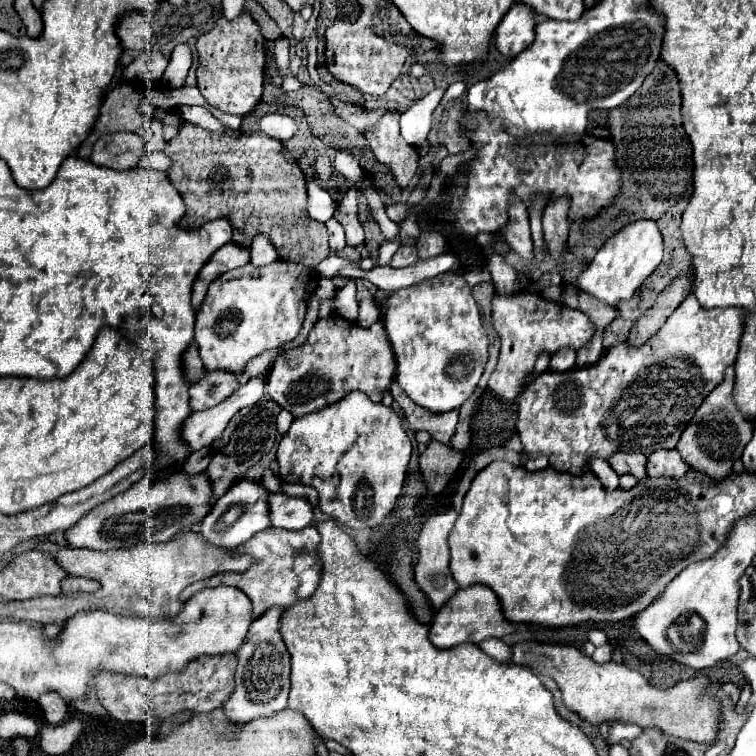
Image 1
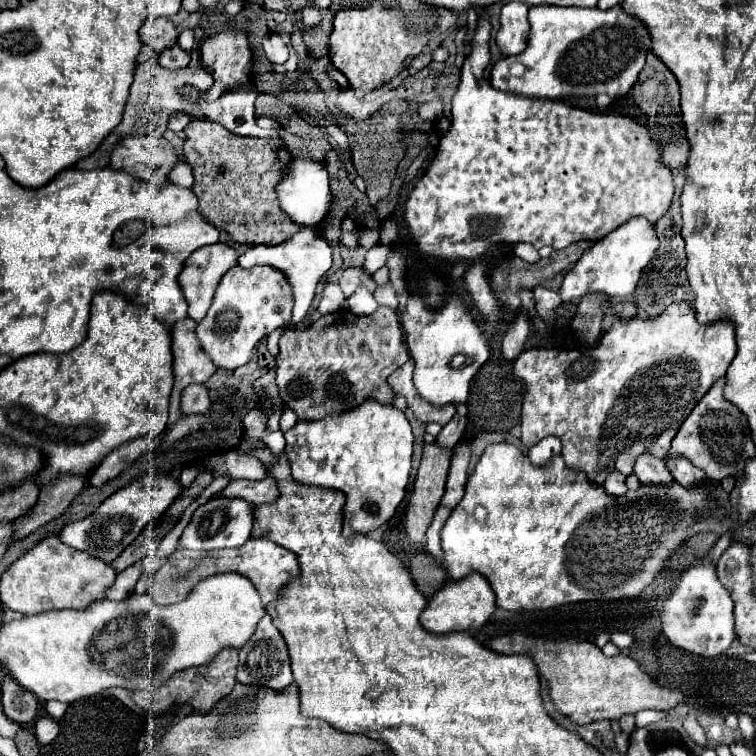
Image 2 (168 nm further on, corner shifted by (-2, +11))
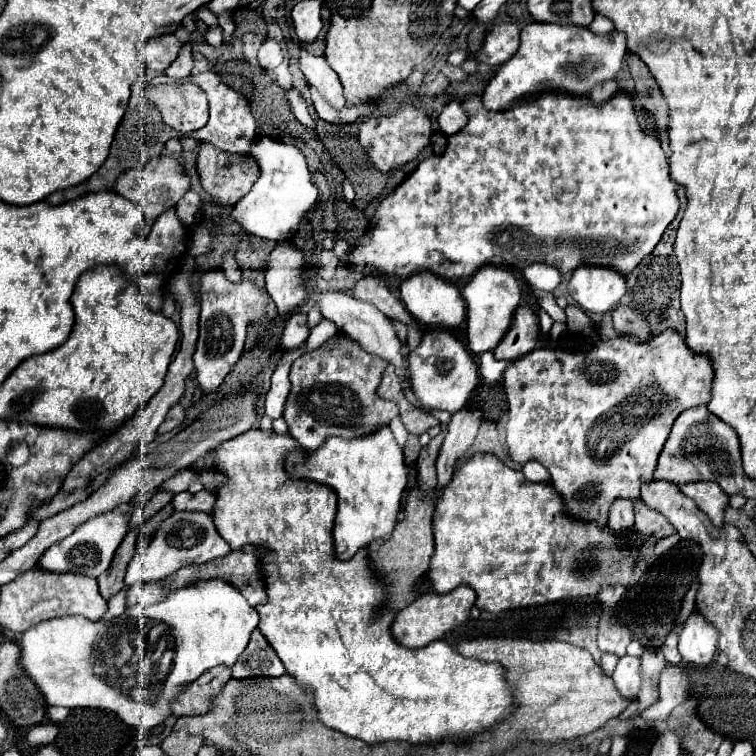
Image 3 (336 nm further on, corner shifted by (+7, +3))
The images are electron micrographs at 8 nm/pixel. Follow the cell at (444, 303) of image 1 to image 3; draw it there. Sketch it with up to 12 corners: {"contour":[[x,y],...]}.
{"contour":[[446,329],[410,351],[414,395],[454,415],[478,383],[472,353]]}

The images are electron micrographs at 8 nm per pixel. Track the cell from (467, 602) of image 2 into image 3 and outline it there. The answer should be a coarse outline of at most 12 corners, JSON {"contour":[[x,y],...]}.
{"contour":[[468,585],[422,593],[396,613],[400,645],[424,647],[462,627],[476,605]]}

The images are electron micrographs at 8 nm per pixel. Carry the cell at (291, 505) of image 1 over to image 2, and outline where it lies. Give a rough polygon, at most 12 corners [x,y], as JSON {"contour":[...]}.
{"contour":[[229,481],[219,497],[255,505],[277,501],[275,481]]}

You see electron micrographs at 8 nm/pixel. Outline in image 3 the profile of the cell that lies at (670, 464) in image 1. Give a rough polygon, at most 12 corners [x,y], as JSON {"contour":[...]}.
{"contour":[[714,481],[680,485],[680,491],[722,529],[728,503]]}

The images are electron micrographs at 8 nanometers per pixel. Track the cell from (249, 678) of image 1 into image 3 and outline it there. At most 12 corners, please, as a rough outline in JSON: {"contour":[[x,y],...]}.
{"contour":[[254,629],[232,677],[282,677],[284,665]]}

